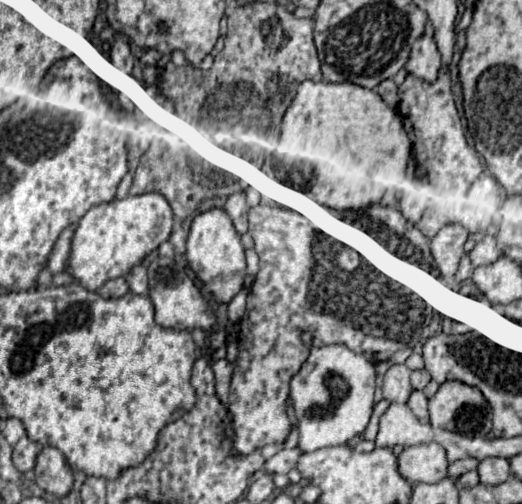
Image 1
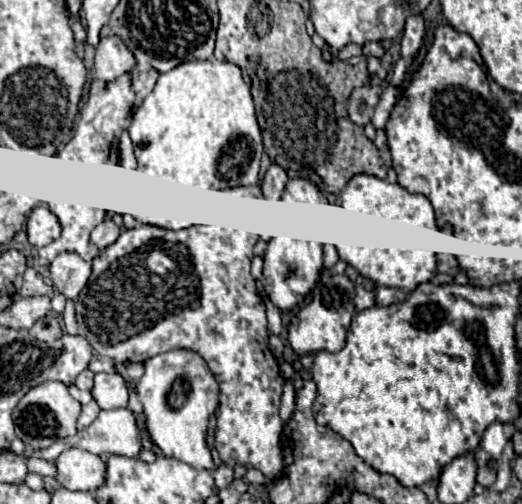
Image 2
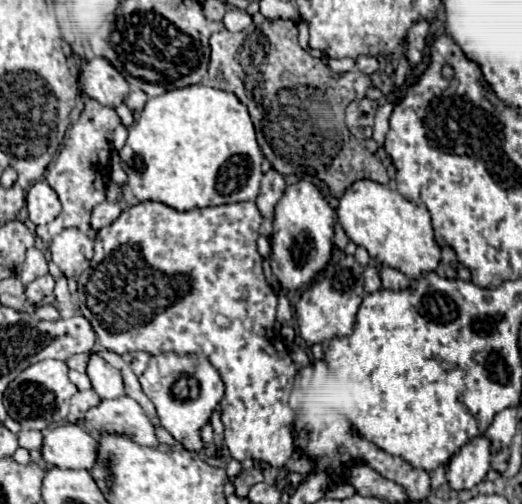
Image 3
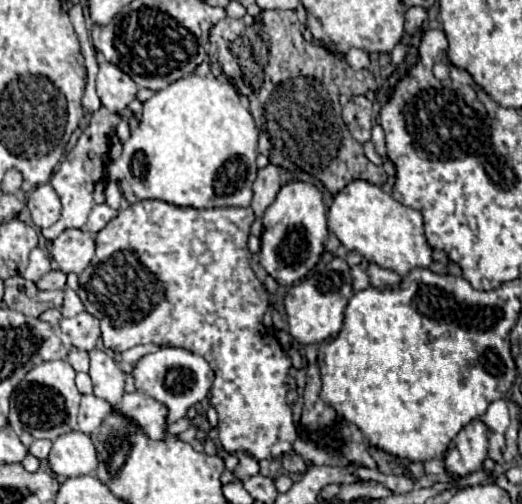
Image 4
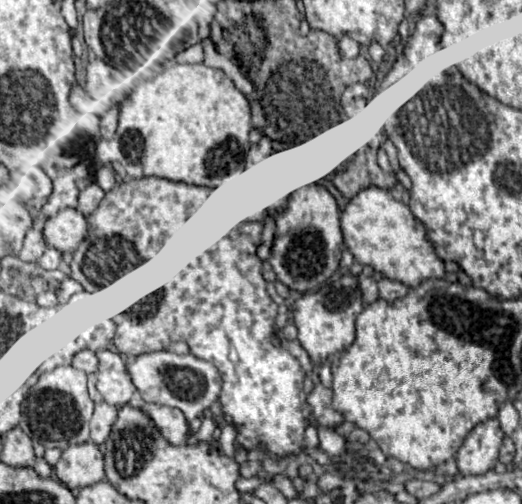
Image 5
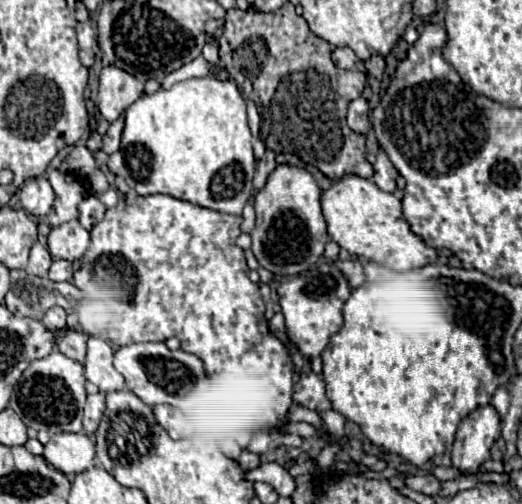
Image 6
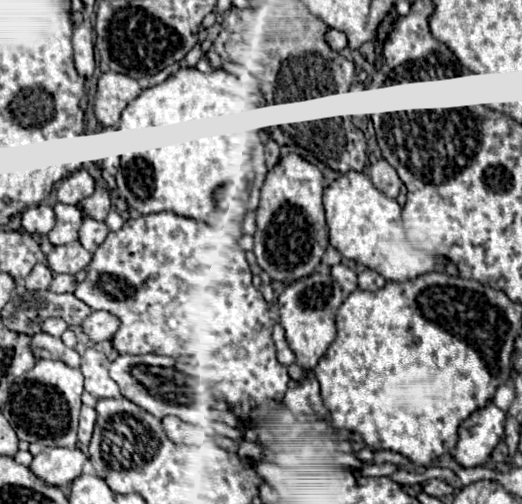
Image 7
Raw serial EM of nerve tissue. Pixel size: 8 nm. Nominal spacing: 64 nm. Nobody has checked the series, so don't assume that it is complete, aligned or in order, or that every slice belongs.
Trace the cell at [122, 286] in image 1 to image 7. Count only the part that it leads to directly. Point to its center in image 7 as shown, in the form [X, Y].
[369, 281]

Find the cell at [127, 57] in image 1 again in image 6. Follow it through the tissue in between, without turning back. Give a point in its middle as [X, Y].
[425, 6]

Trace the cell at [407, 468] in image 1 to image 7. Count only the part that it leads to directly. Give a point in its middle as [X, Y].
[58, 467]

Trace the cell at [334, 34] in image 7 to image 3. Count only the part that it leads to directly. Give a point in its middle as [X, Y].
[364, 64]

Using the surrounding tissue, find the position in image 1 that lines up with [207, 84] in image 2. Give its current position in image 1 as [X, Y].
[329, 103]

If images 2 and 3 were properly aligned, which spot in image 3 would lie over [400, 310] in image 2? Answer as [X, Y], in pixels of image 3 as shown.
[411, 298]

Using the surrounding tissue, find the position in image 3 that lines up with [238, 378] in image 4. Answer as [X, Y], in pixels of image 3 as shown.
[245, 384]

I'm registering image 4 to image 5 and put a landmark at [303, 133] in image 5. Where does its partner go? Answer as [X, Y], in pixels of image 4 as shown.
[309, 150]

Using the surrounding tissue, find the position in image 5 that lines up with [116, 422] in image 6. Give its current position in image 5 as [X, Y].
[123, 431]

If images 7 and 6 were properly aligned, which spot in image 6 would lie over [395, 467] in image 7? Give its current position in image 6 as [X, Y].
[395, 463]

